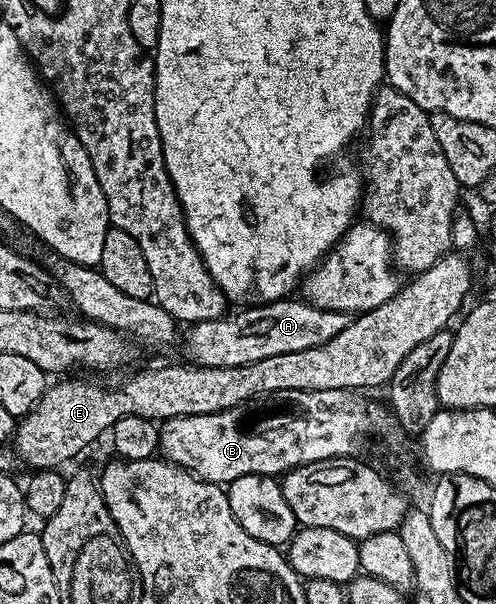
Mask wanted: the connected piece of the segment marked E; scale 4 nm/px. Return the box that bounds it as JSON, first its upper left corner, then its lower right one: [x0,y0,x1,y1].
[16,252,473,471]

